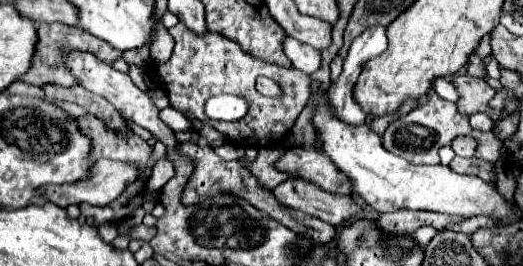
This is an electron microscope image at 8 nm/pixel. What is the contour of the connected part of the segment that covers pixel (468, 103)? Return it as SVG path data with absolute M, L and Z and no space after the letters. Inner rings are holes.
M455 74L451 84L455 86L459 100L457 100L457 110L459 114L471 116L477 112L487 114L491 120L499 120L507 116L505 108L491 108L489 100L495 96L495 90L483 80L483 78L473 78L473 76L461 76Z

